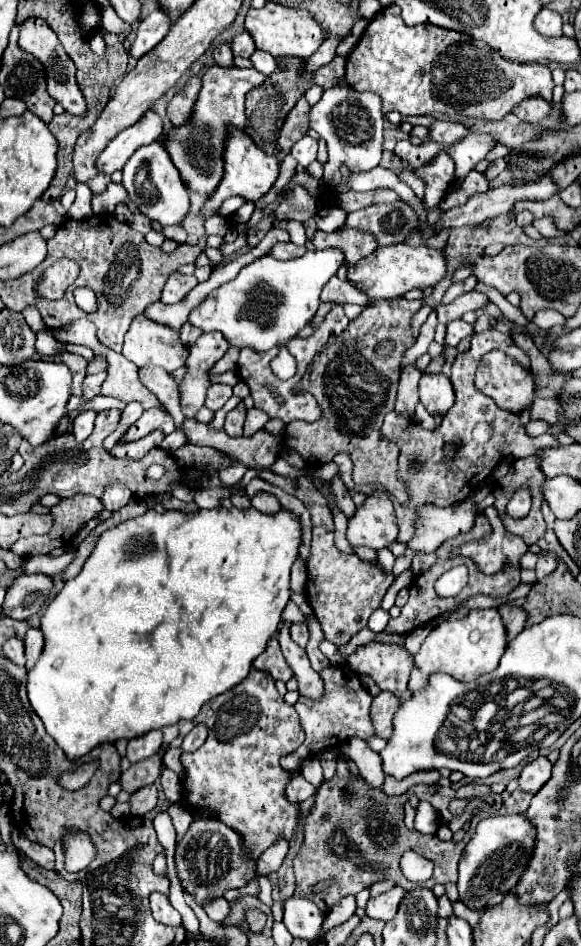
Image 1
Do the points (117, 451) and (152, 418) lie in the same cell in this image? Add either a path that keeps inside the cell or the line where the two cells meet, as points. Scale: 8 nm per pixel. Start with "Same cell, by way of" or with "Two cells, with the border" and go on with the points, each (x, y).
Two cells, with the border (121, 442), (122, 444), (129, 444), (130, 442), (138, 441), (156, 430), (160, 430), (164, 435)

